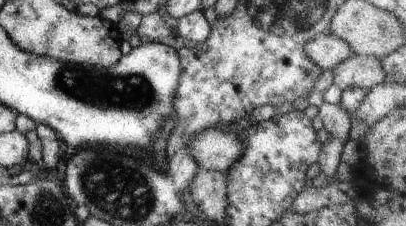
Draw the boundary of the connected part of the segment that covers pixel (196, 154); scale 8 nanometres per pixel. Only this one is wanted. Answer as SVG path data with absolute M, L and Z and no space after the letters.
M206 128L195 133L187 143L191 159L202 170L226 172L244 153L244 144L236 132L224 133Z

